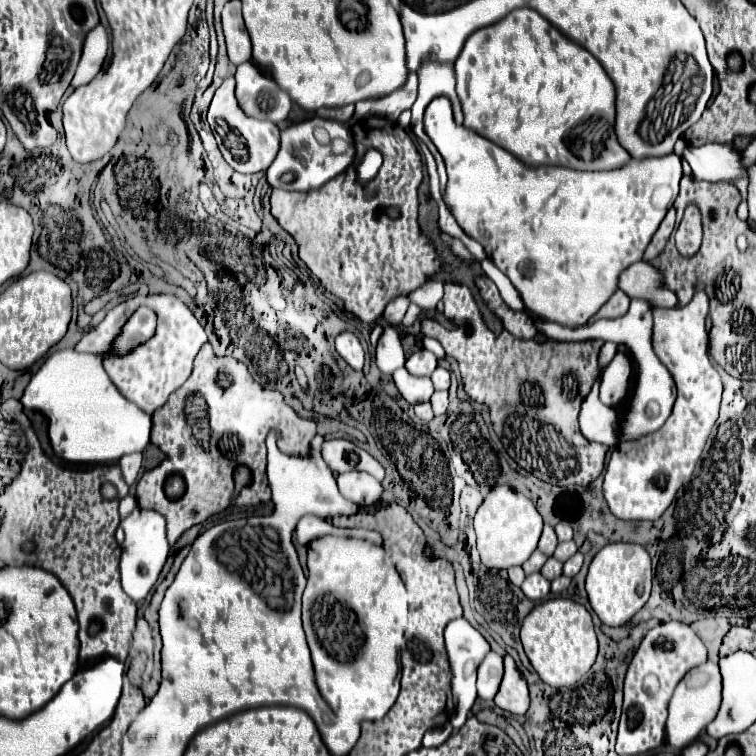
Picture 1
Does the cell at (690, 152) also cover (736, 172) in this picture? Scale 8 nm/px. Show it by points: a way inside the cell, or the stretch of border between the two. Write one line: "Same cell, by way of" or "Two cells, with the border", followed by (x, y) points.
Same cell, by way of (711, 163)

